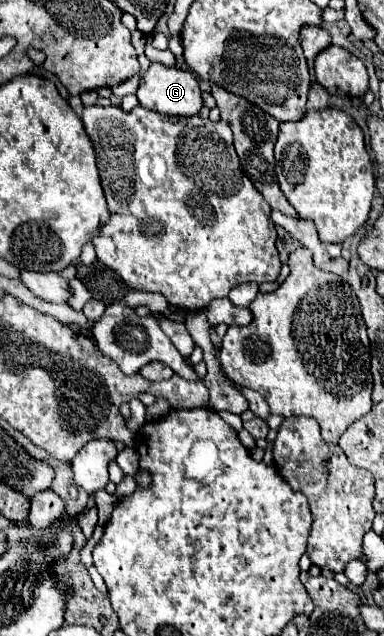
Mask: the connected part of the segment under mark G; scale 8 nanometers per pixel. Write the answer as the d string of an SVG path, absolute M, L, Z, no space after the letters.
M151 63L147 73L141 77L137 99L139 99L141 107L147 107L147 109L163 113L163 115L191 117L191 115L197 115L203 107L201 89L199 89L199 81L195 77L195 73L183 71L177 67L165 67L161 63Z

